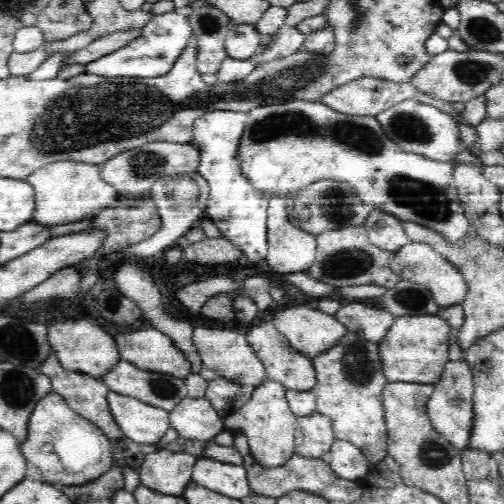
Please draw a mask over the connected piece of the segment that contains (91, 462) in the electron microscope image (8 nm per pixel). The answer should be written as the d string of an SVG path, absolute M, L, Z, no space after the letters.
M56 392L40 400L29 419L27 440L20 445L30 466L38 468L42 481L60 487L93 482L114 464L113 443L94 424L80 416Z

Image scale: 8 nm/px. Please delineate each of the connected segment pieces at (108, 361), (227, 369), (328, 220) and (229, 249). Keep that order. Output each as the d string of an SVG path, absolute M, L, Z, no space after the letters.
M58 322L48 324L48 340L62 366L69 371L101 378L119 364L120 351L111 328L102 328L92 322Z
M198 326L192 332L192 340L203 366L214 370L218 377L227 378L242 386L258 386L268 379L266 367L256 351L248 344L246 335L230 328L207 328Z
M325 179L306 186L304 190L294 192L287 199L287 213L292 223L300 229L312 234L320 234L327 230L340 230L346 224L358 226L362 224L374 206L364 204L358 196L354 196L354 188L336 180Z
M210 218L201 221L198 226L208 237L187 245L183 250L183 259L202 265L226 265L243 260L243 253L238 245L220 236L220 229Z

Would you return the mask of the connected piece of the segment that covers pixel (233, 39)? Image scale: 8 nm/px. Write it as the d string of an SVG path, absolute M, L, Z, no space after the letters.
M252 24L231 25L225 40L225 49L230 58L252 59L263 50L263 35Z

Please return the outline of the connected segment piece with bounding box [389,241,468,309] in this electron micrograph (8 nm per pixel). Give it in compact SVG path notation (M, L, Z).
M409 241L393 254L389 267L401 280L426 285L442 309L450 308L453 304L460 305L467 295L468 287L463 274L429 244Z

